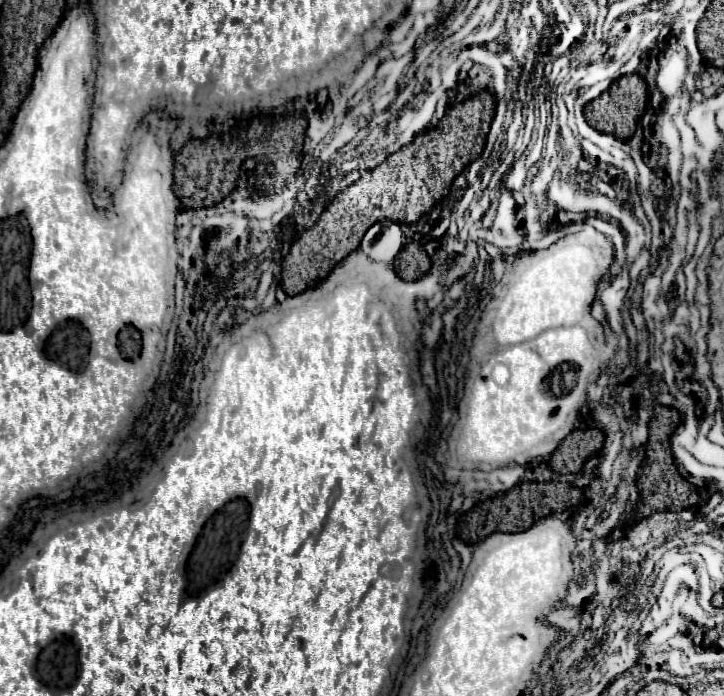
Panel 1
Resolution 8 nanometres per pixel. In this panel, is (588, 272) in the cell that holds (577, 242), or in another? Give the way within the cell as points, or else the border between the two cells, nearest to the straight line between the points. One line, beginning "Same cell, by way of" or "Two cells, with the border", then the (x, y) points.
Same cell, by way of (585, 257)

